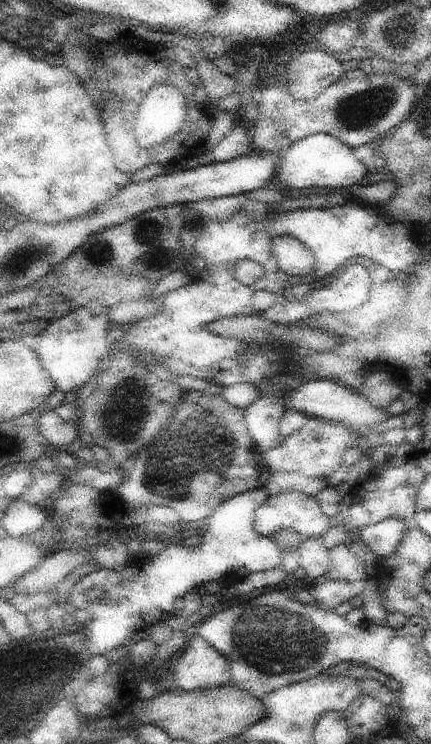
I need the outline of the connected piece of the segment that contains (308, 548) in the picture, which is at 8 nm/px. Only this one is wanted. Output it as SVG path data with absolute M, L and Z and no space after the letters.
M321 538L304 539L299 547L283 558L282 567L288 577L292 576L298 567L304 567L310 580L318 580L320 576L327 578L332 560L328 554L329 548L322 544Z

